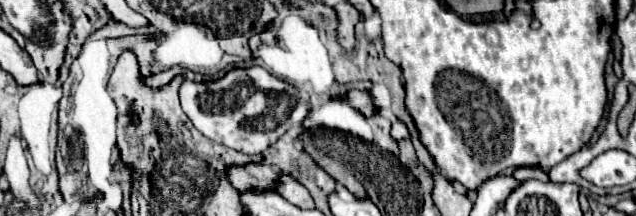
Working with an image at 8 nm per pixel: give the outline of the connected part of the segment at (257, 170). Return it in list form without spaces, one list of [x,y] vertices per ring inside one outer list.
[[[255,161],[241,163],[241,165],[227,165],[227,181],[239,191],[251,187],[271,189],[275,177],[277,177],[277,167],[273,165],[263,165]]]

